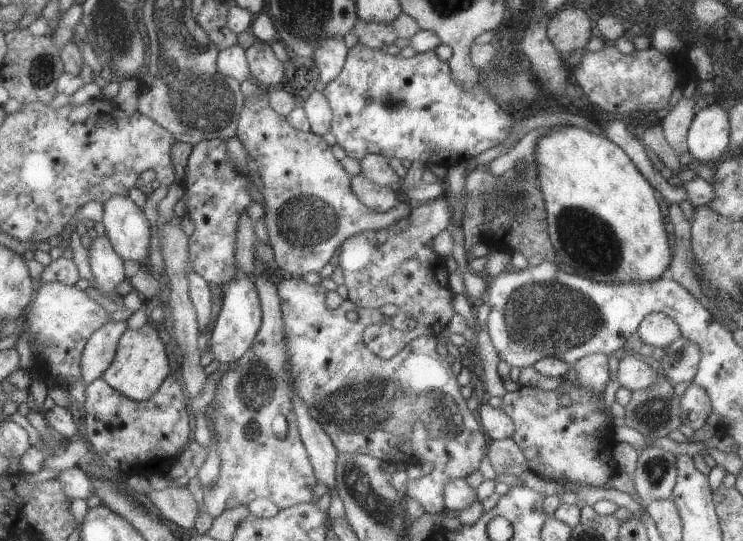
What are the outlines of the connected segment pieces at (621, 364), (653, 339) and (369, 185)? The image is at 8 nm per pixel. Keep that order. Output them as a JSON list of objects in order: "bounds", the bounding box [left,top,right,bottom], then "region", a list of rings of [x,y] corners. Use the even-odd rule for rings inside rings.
[{"bounds":[616,355,658,391],"region":[[[626,355],[618,361],[616,379],[621,387],[631,391],[651,386],[657,380],[658,369],[654,364],[637,357]]]},{"bounds":[636,312,680,348],"region":[[[663,312],[648,314],[641,320],[636,333],[645,345],[662,348],[680,337],[677,323]]]},{"bounds":[352,172,401,212],"region":[[[354,172],[352,187],[355,194],[358,194],[358,197],[368,207],[379,212],[387,212],[387,210],[395,208],[401,202],[393,188],[387,185],[375,184],[373,180],[358,172]]]}]

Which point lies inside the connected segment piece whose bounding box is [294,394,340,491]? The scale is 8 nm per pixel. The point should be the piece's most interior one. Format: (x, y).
(324, 453)

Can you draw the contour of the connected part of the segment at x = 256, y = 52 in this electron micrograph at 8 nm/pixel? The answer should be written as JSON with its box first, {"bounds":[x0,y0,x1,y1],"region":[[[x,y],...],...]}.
{"bounds":[246,40,285,88],"region":[[[256,40],[246,51],[253,80],[262,88],[285,80],[285,64],[275,56],[270,43]]]}

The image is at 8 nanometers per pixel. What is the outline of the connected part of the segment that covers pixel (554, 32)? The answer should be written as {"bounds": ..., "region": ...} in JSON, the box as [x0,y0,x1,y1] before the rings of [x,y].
{"bounds":[547,8,590,55],"region":[[[579,8],[555,11],[547,21],[547,38],[562,55],[574,50],[585,49],[590,38],[590,20]]]}

